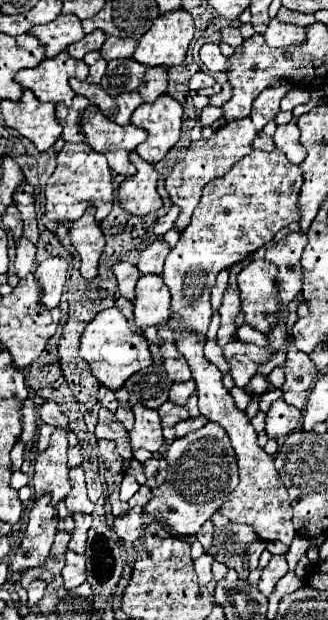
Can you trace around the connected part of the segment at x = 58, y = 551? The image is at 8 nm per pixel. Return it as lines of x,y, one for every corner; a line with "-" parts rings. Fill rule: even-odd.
59,531
55,535
55,543
51,547
51,553
47,557
47,561
41,567
35,569
27,569
21,573
21,585
27,587
31,581
35,579
43,579
45,583
51,583
55,575
61,573
63,565
65,565
65,553
67,553
67,543
69,543
71,535
67,531

